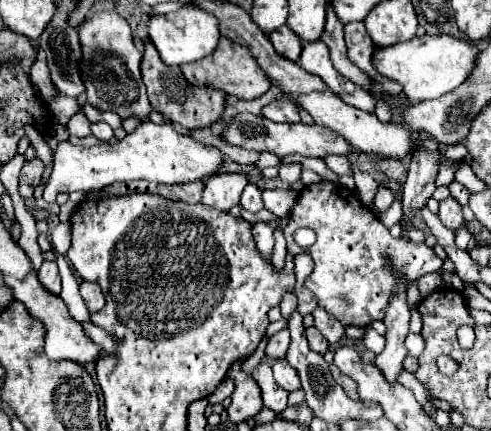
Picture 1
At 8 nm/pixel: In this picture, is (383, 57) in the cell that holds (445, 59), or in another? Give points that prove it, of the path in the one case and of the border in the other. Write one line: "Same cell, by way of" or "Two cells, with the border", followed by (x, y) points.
Same cell, by way of (414, 62)

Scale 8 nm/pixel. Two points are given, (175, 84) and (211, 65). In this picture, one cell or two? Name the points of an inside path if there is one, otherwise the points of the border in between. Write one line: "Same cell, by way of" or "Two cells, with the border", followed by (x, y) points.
Two cells, with the border (180, 67), (180, 70), (182, 71), (184, 78), (190, 84), (192, 84), (192, 86), (216, 89), (225, 92), (228, 96)

